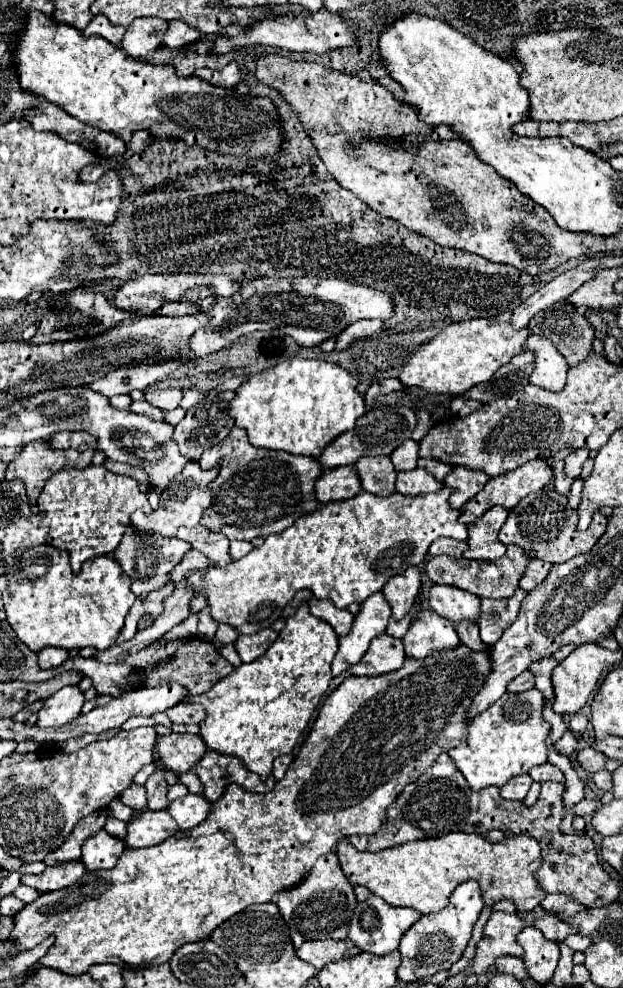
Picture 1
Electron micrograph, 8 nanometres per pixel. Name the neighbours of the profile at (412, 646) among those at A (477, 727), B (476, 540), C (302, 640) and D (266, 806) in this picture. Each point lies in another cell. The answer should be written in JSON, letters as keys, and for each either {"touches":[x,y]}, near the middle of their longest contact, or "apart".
{"A":"apart","B":"apart","C":"apart","D":{"touches":[432,654]}}

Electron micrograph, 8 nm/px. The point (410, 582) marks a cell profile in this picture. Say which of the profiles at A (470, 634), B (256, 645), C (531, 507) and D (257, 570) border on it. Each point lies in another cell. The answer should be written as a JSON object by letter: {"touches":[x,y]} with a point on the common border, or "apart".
{"A":"apart","B":"apart","C":"apart","D":{"touches":[399,573]}}

